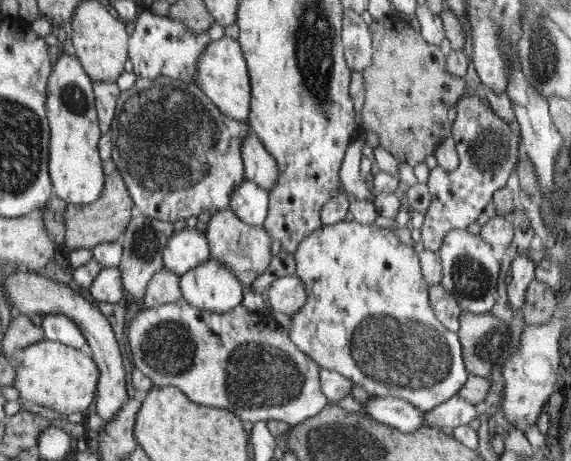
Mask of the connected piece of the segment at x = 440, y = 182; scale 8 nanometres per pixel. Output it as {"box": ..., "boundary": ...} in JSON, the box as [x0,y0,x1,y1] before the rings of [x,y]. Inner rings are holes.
{"box":[421,93,522,252],"boundary":[[[474,93],[465,94],[456,103],[455,112],[457,117],[452,125],[452,134],[459,165],[447,173],[435,167],[427,180],[431,203],[424,214],[421,239],[425,249],[432,252],[439,250],[451,230],[466,230],[469,224],[478,220],[486,204],[493,200],[494,192],[506,186],[508,176],[520,161],[522,134],[516,135],[510,123],[498,117],[492,107],[486,107],[484,99]]]}

